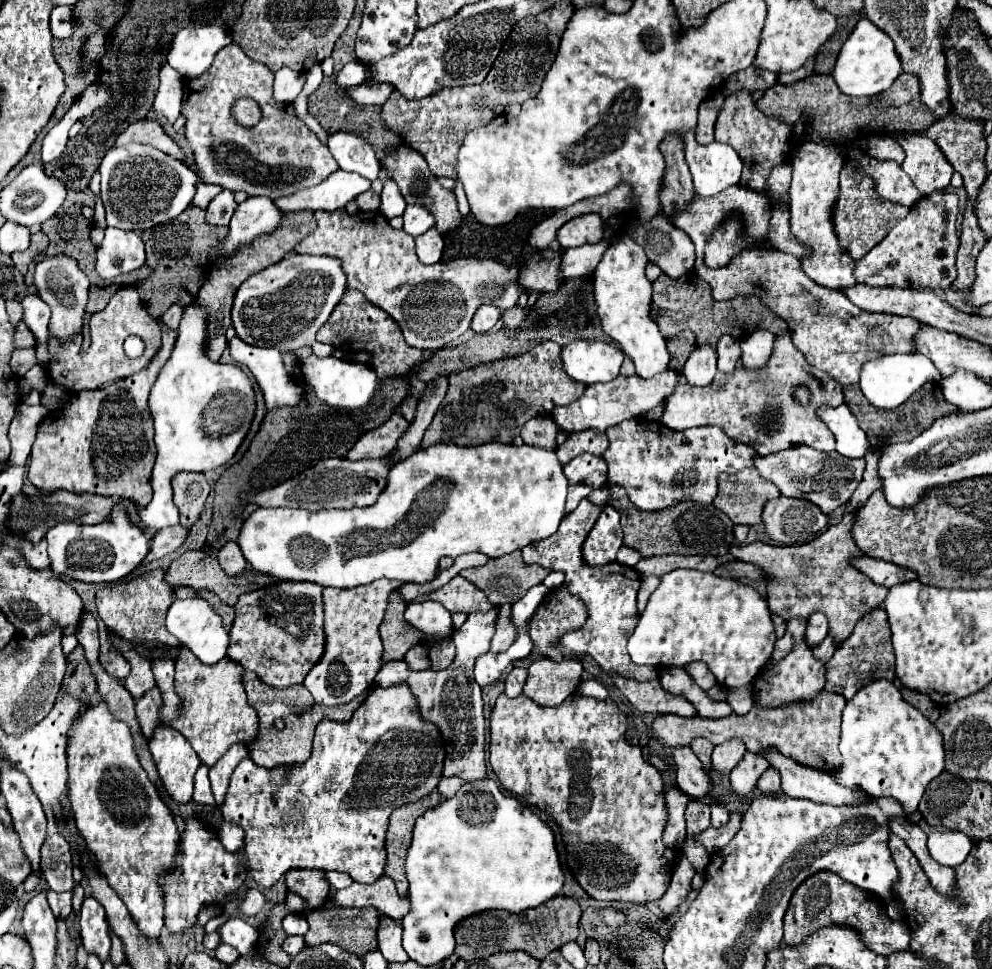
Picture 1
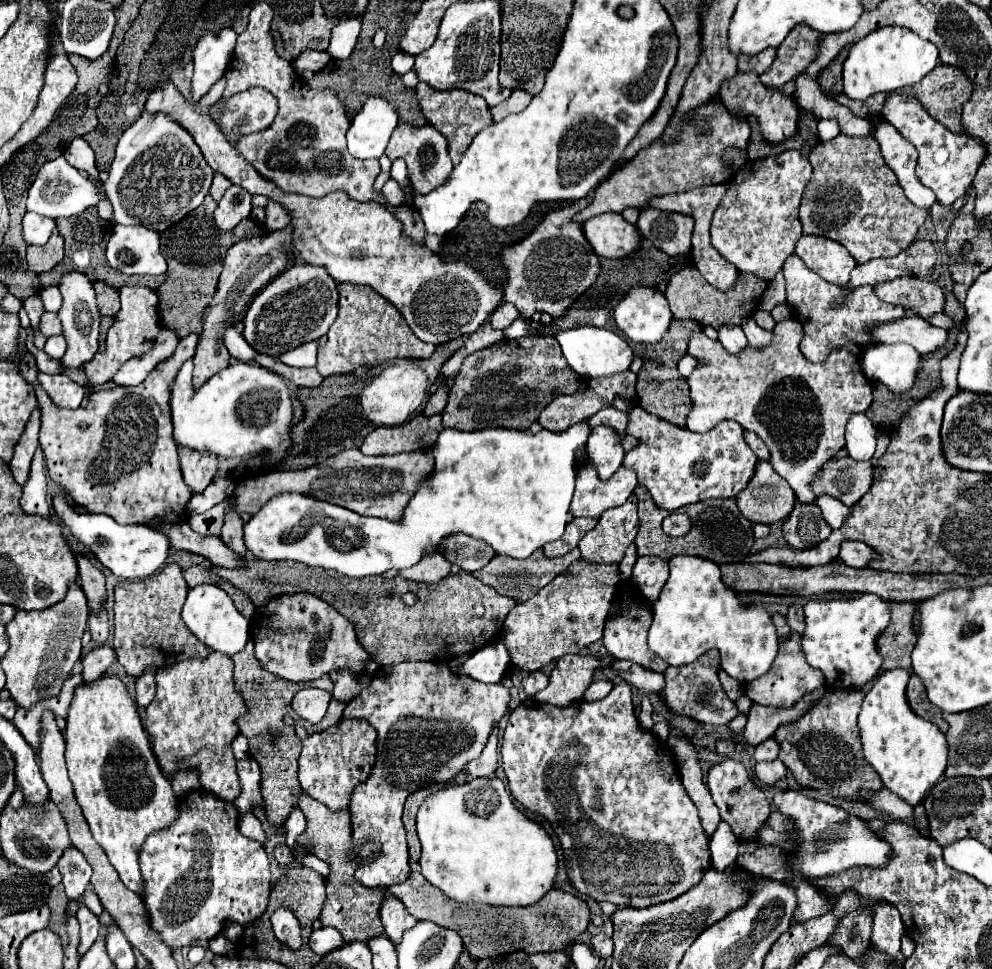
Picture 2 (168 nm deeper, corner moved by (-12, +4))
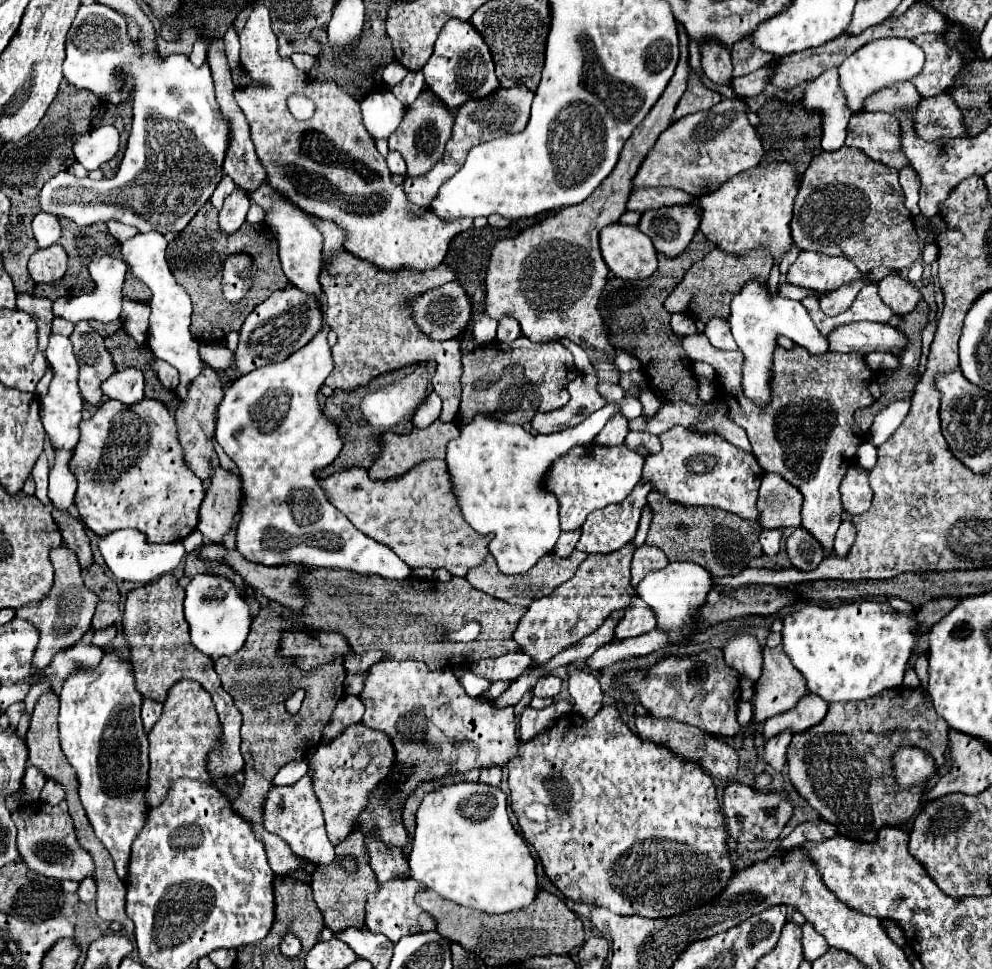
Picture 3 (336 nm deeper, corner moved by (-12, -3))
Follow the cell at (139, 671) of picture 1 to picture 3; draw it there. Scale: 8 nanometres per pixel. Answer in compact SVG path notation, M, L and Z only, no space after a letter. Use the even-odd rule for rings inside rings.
M143 699L143 705L141 705L141 719L143 719L143 725L145 729L149 731L153 727L153 723L159 719L161 715L161 703L159 701L153 701L153 699Z

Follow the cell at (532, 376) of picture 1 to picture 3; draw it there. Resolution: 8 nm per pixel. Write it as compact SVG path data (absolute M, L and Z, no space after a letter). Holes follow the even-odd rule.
M519 337L511 345L497 343L477 347L463 355L459 425L467 425L477 415L487 415L511 425L531 423L535 413L555 411L569 401L567 385L575 377L573 355L559 341L531 343L527 337Z

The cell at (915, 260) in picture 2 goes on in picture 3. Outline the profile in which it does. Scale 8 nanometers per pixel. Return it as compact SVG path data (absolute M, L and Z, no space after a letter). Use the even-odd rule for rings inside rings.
M857 279L857 281L851 281L851 283L847 283L847 285L839 287L839 289L833 291L833 293L823 295L823 297L821 297L821 309L823 309L823 313L825 313L827 317L835 317L835 315L839 315L841 311L847 311L847 309L853 305L855 295L857 295L857 293L861 291L861 287L867 285L867 283L869 283L867 279Z

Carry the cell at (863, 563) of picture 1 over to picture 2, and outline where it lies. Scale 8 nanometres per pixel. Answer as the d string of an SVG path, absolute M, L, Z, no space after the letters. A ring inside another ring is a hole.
M843 542L841 550L839 550L839 562L843 562L845 566L851 568L865 568L873 558L873 548L869 548L863 542Z

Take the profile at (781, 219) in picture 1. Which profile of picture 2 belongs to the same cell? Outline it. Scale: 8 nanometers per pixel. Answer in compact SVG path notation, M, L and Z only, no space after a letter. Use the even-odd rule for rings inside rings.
M799 150L749 160L727 182L727 192L711 220L711 244L739 272L773 280L801 238L799 202L811 178L811 164Z

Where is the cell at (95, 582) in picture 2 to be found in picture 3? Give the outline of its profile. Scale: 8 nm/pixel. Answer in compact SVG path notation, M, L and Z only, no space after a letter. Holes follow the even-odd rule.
M53 509L53 515L55 515L55 523L59 523L63 543L67 543L67 547L77 555L81 569L87 571L93 565L93 555L91 555L89 539L85 535L85 527L75 517L71 517L69 513Z

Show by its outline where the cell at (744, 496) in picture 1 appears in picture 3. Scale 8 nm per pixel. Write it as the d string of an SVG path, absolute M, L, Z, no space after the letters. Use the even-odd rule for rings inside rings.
M765 473L757 497L757 521L763 529L797 529L801 525L801 503L799 489L775 473Z

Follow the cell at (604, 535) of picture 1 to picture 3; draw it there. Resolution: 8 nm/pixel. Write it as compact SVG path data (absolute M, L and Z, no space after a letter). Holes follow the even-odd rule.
M637 483L635 489L629 493L629 497L623 503L609 505L605 509L591 513L581 527L581 539L577 543L577 549L585 551L585 553L613 553L613 551L619 551L621 547L625 547L627 543L631 543L635 533L637 533L641 511L647 503L649 491L651 491L649 483Z

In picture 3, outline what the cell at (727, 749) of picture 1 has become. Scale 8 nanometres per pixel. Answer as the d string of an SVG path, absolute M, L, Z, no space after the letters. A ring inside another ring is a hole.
M807 693L793 709L783 711L771 719L767 719L763 723L763 739L771 739L781 731L807 731L807 727L813 727L815 723L819 723L827 713L827 703L815 695L815 693Z

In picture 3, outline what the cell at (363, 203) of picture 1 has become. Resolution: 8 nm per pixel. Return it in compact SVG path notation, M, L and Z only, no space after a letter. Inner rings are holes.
M499 87L493 95L481 99L481 101L471 101L461 105L459 115L455 119L453 125L453 135L445 147L445 155L443 161L439 165L435 165L427 175L423 177L405 177L403 181L403 193L407 195L407 201L415 203L417 207L429 207L431 199L435 199L439 185L449 179L451 175L455 175L455 171L459 171L465 163L465 157L469 153L469 149L473 145L497 139L499 135L507 135L507 133L517 133L523 131L523 127L529 121L529 109L531 109L531 101L533 101L533 93L527 87L511 87L511 89L503 89Z

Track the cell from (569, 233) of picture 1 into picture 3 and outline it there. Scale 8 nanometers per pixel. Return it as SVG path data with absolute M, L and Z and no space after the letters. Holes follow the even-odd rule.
M611 223L599 233L601 255L613 273L621 279L647 279L657 269L657 251L637 227Z

